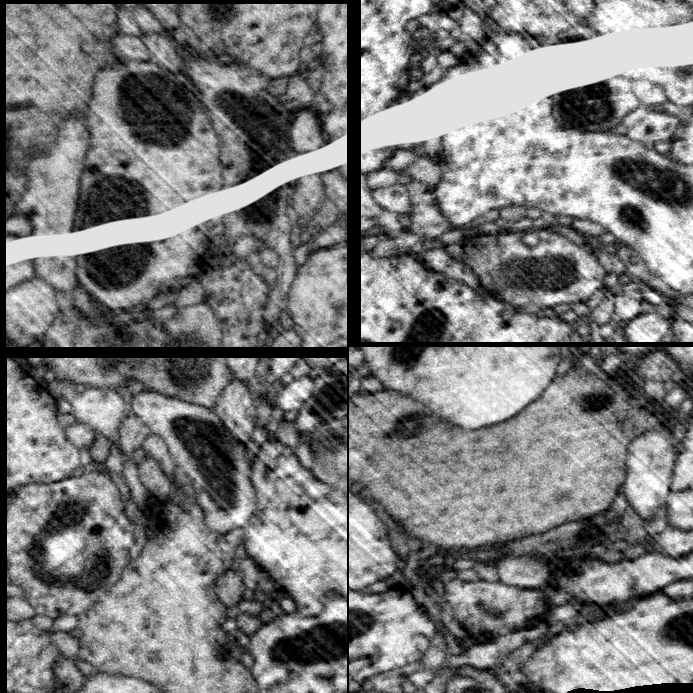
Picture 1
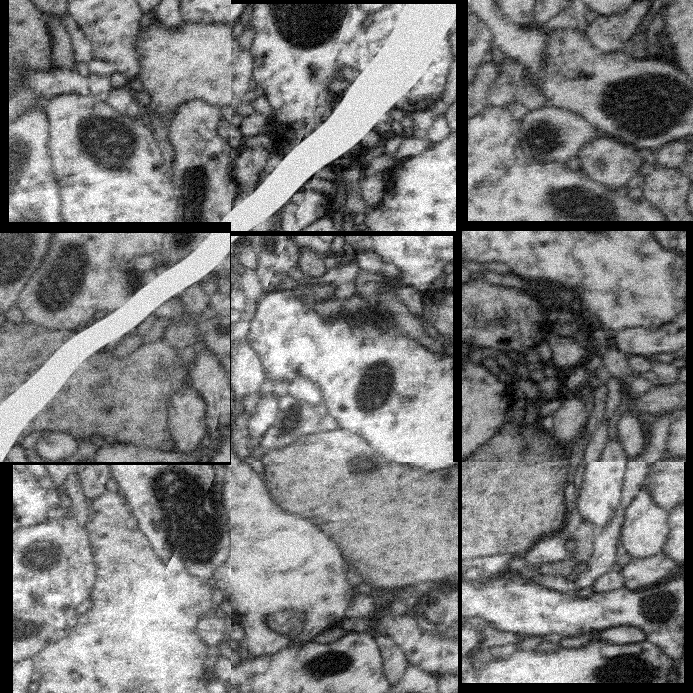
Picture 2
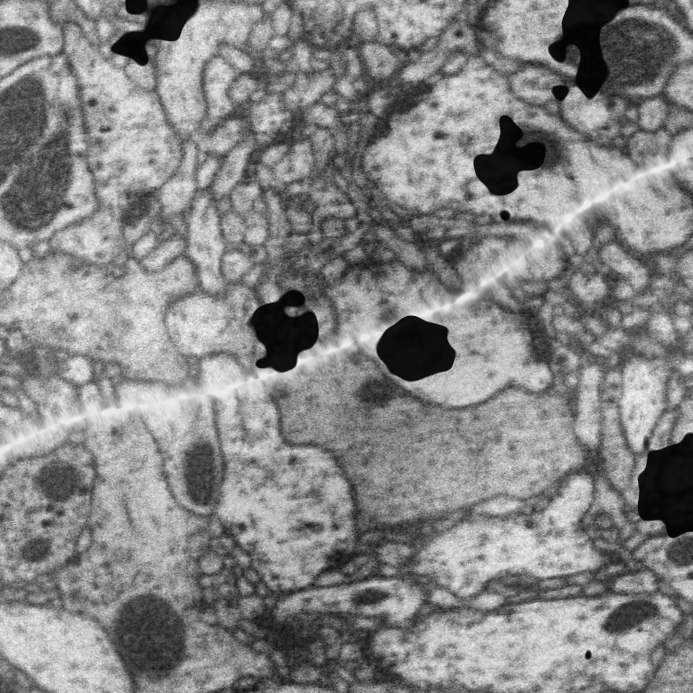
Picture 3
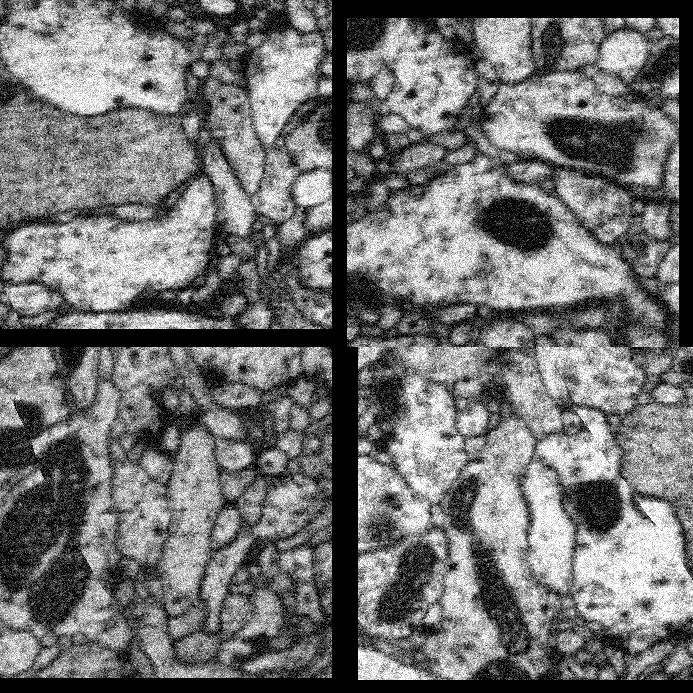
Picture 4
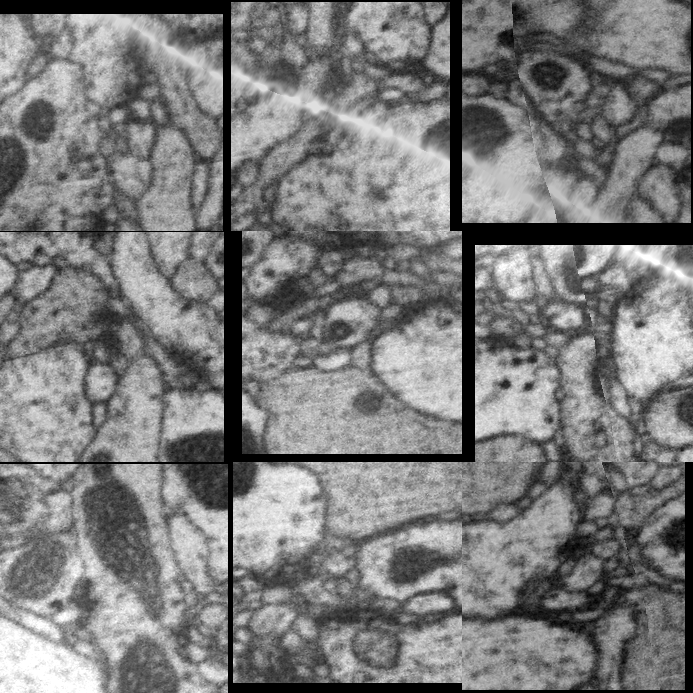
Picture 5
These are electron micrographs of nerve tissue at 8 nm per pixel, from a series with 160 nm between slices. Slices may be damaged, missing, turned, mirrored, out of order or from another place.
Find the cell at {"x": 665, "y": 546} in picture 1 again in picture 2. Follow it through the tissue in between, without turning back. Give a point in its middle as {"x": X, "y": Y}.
{"x": 640, "y": 573}

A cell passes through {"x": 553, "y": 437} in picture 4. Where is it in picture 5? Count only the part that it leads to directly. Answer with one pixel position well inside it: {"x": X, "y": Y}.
{"x": 265, "y": 517}

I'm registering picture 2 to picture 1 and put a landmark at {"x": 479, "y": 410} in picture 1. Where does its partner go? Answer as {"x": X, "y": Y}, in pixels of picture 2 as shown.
{"x": 434, "y": 457}

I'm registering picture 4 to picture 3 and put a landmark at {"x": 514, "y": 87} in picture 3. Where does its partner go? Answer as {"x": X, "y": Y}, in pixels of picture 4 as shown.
{"x": 525, "y": 176}

